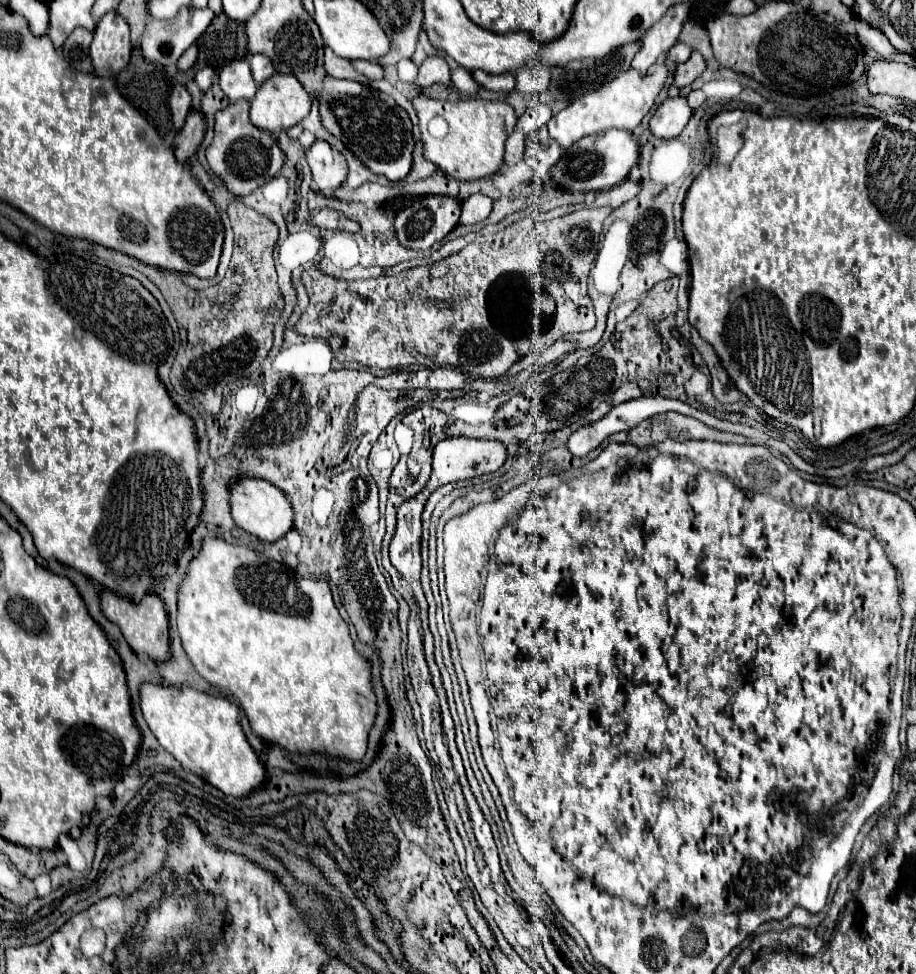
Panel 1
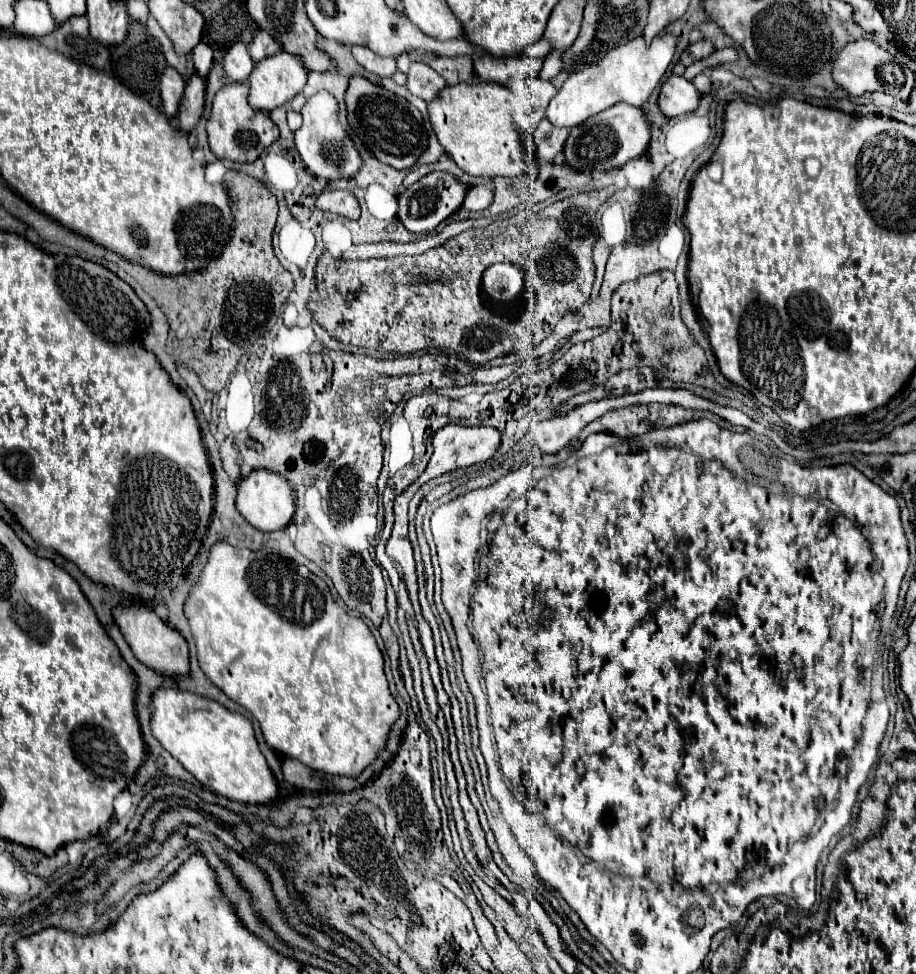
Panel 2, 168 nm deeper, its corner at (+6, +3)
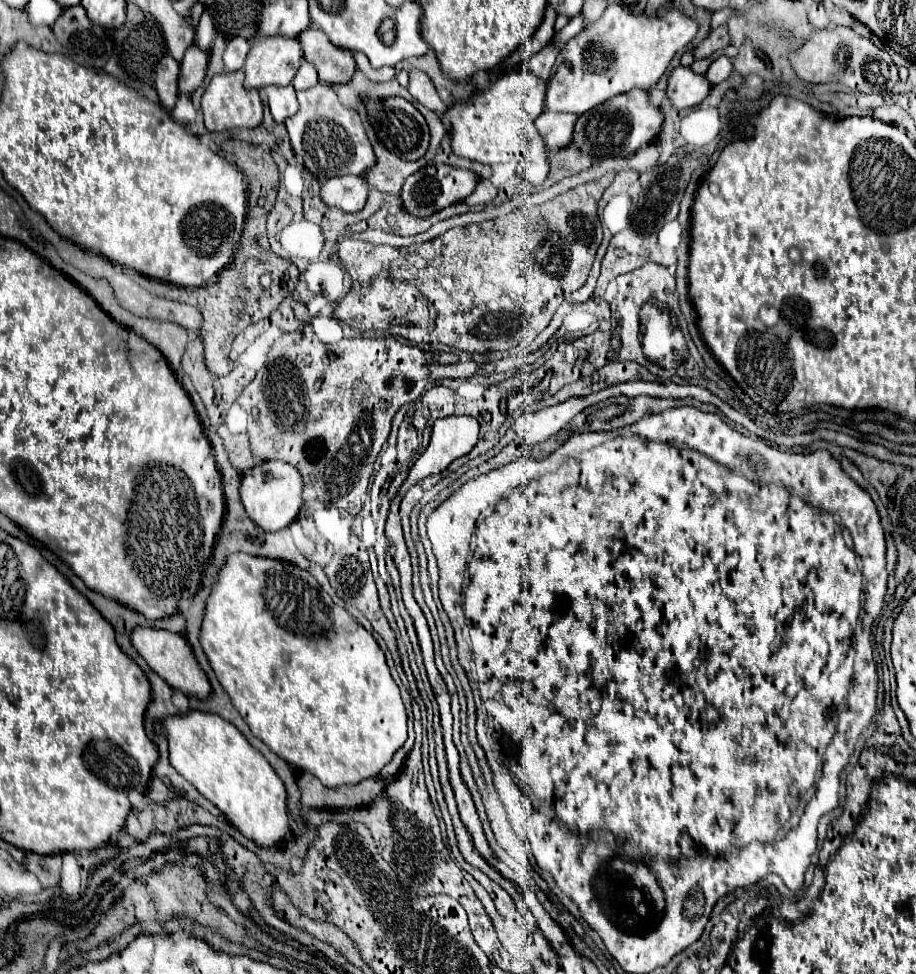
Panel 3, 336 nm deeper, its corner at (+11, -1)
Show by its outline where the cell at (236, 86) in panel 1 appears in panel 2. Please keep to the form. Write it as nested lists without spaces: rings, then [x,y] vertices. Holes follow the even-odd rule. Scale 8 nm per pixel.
[[[240,41],[234,43],[224,57],[224,71],[226,71],[228,79],[234,83],[246,81],[248,75],[252,73],[252,69],[254,69],[254,61],[248,53],[248,47]]]

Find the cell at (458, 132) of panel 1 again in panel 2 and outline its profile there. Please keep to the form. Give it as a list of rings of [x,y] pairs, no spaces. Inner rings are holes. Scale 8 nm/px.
[[[456,83],[452,87],[442,89],[440,97],[436,97],[430,105],[430,123],[438,135],[438,141],[446,149],[446,153],[458,163],[458,167],[470,175],[478,177],[518,177],[524,175],[532,165],[536,165],[538,171],[538,161],[536,157],[526,149],[524,139],[520,137],[514,119],[512,119],[512,99],[514,93],[512,89],[500,85],[500,83]]]

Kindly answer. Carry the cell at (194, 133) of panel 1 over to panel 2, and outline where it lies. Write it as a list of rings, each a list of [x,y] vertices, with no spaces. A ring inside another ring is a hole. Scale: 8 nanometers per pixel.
[[[192,73],[186,81],[186,89],[184,89],[184,97],[180,101],[180,111],[178,111],[178,119],[180,119],[180,129],[182,131],[190,131],[204,109],[204,91],[206,91],[206,83],[204,77],[200,77],[198,73]]]

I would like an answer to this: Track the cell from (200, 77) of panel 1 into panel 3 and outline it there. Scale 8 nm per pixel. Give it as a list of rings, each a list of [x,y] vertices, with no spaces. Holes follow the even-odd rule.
[[[205,11],[203,17],[201,17],[201,21],[199,21],[199,27],[197,27],[197,31],[195,31],[195,45],[197,45],[203,53],[209,53],[213,39],[215,39],[213,21],[211,21],[209,13]]]

